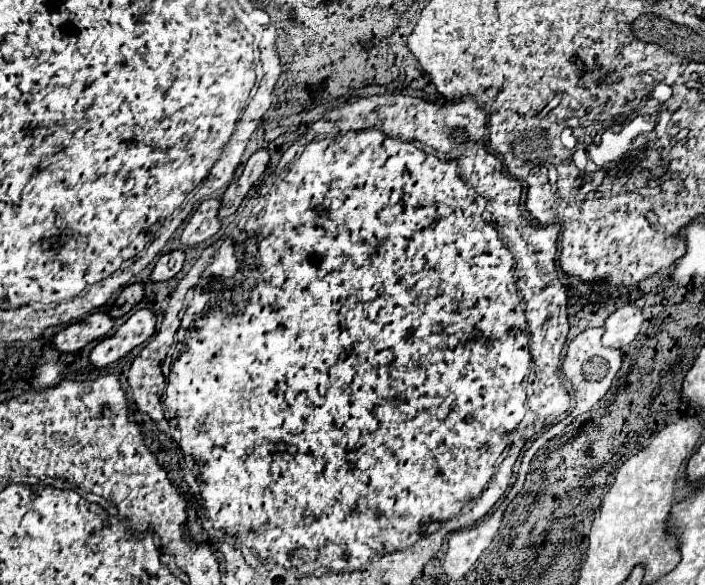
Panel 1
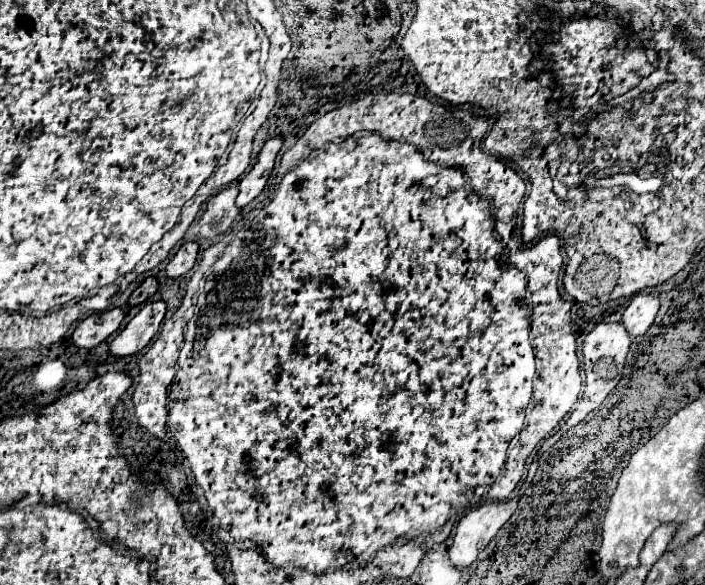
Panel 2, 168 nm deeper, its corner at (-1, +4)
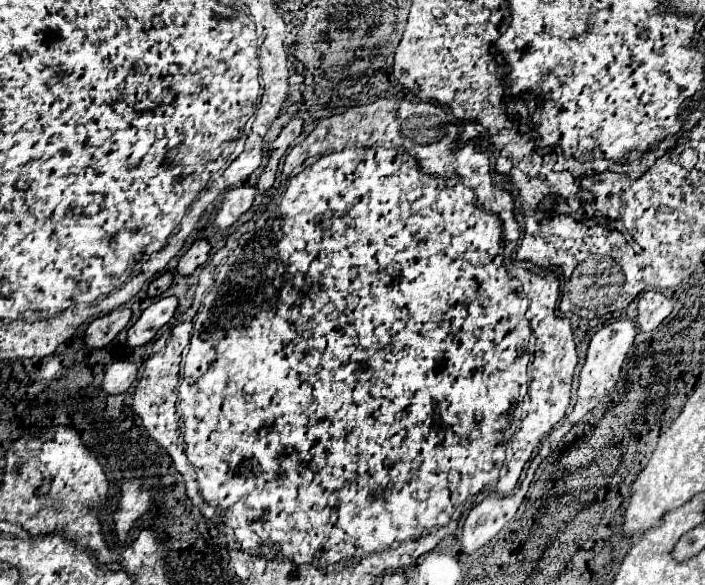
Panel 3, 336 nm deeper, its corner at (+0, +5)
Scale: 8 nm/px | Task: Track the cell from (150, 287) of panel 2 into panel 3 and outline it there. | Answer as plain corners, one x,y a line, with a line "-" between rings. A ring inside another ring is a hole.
164,272
160,274
158,278
154,278
148,286
148,298
158,298
162,296
162,292
172,284
172,274
170,272

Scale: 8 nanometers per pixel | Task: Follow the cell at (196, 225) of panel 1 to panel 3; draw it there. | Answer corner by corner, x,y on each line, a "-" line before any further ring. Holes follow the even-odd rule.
236,186
236,188
230,188
224,194
224,200
222,200
220,208
214,212
212,224
216,228
220,228
220,230
230,228
252,206
254,196
256,196
256,188
252,188
252,186

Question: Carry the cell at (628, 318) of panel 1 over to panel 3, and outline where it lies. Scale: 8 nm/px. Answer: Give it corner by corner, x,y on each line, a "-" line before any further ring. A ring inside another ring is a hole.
648,290
638,300
636,324
642,332
650,332
670,314
670,310
672,304
664,294
660,294
658,290

